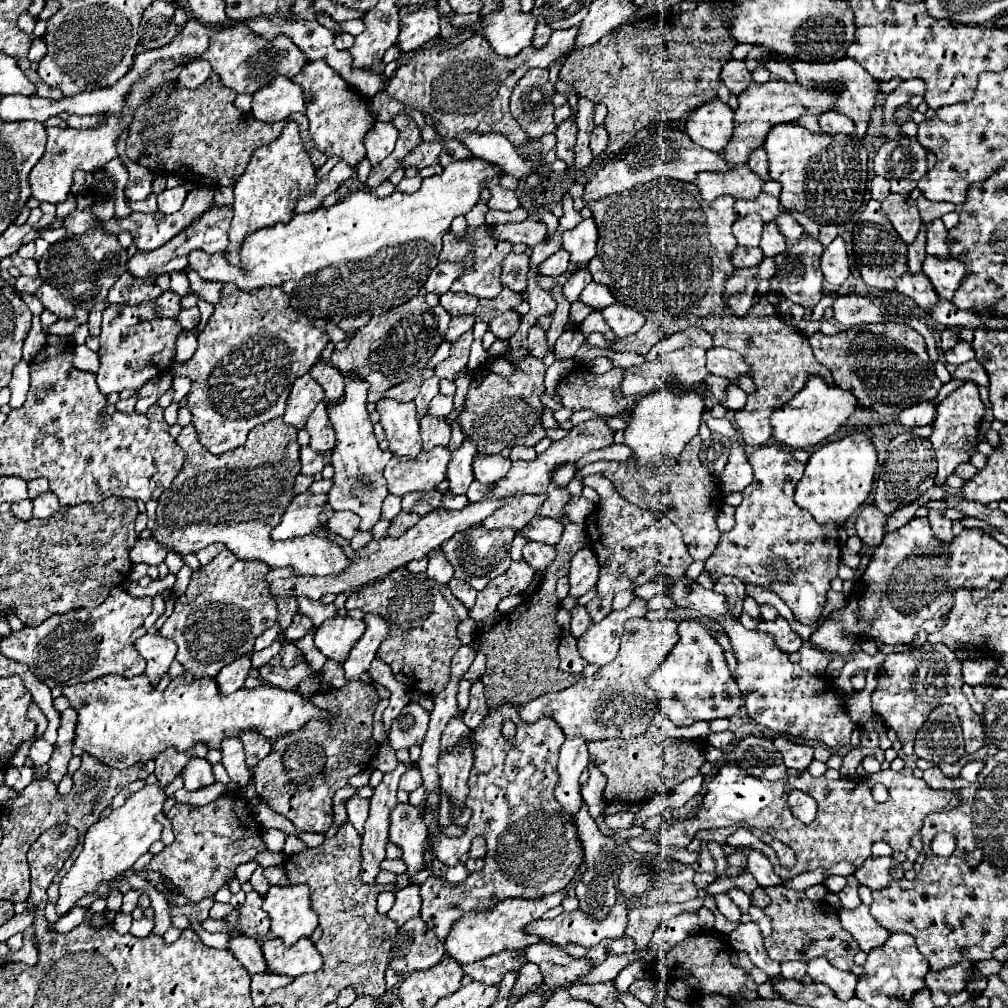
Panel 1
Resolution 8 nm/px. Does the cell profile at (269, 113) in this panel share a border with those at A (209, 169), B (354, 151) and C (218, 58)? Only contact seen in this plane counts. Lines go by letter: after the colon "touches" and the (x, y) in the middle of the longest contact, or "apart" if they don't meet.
A: touches (274, 121)
B: touches (301, 93)
C: touches (269, 82)

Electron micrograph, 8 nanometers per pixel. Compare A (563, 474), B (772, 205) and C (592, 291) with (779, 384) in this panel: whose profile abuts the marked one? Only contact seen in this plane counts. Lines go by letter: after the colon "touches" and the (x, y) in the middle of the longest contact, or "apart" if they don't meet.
A: apart
B: touches (734, 209)
C: touches (607, 287)

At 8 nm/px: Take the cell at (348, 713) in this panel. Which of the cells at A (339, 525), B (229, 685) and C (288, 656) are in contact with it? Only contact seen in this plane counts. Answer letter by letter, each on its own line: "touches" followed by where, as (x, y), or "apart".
A: apart
B: apart
C: apart

